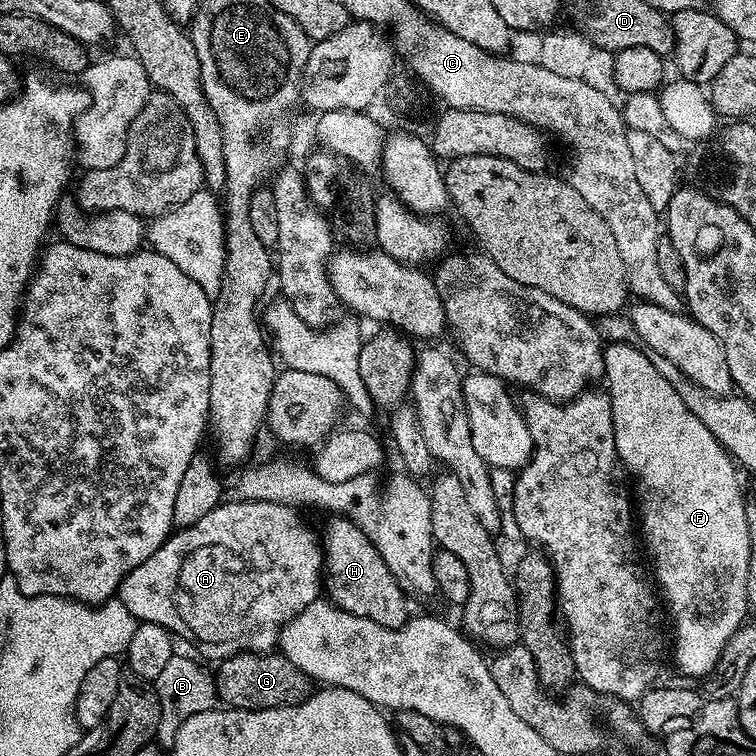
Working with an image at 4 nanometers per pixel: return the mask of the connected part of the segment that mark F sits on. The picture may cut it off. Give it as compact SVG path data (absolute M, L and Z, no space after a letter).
M609 343L607 347L605 347L604 350L604 374L603 379L605 381L608 380L608 385L606 385L606 391L608 394L608 400L612 403L612 425L614 426L614 442L616 443L616 452L620 456L620 462L624 465L625 469L629 473L632 472L634 475L636 475L636 488L634 484L634 492L637 492L638 495L640 495L640 504L638 500L638 520L640 523L640 520L642 523L644 523L644 540L646 543L648 543L648 548L650 551L652 551L652 560L654 563L656 563L656 576L655 579L658 581L660 579L660 584L662 587L664 587L664 596L666 599L668 599L668 604L670 607L672 607L672 616L674 619L676 619L676 664L678 667L680 667L680 672L684 676L700 676L699 678L707 677L709 672L712 672L714 670L714 666L718 662L718 658L722 654L722 650L726 646L726 642L730 642L730 638L735 634L735 632L740 628L740 625L744 623L746 617L749 615L750 609L748 606L748 599L746 598L746 570L750 566L750 534L746 530L746 510L744 509L744 505L746 503L746 497L743 496L742 493L740 493L740 480L738 477L736 477L736 470L738 471L737 465L734 463L734 460L732 456L729 455L727 449L723 447L723 445L720 444L718 438L714 436L686 408L686 405L684 402L682 402L682 398L678 394L678 390L675 389L675 386L671 384L670 381L667 381L666 378L662 376L662 374L659 373L659 371L656 369L656 365L654 363L653 357L649 355L647 351L641 350L639 347L636 347L633 343Z

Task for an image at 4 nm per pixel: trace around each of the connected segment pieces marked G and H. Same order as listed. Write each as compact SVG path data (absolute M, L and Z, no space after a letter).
M240 652L237 656L228 656L219 661L214 677L219 699L229 708L281 708L287 704L301 704L314 691L313 681L294 662L287 660L283 654L261 654L258 652Z
M342 515L330 519L322 532L322 551L326 571L326 592L337 607L362 618L369 618L387 629L404 627L411 614L408 596L367 536Z

